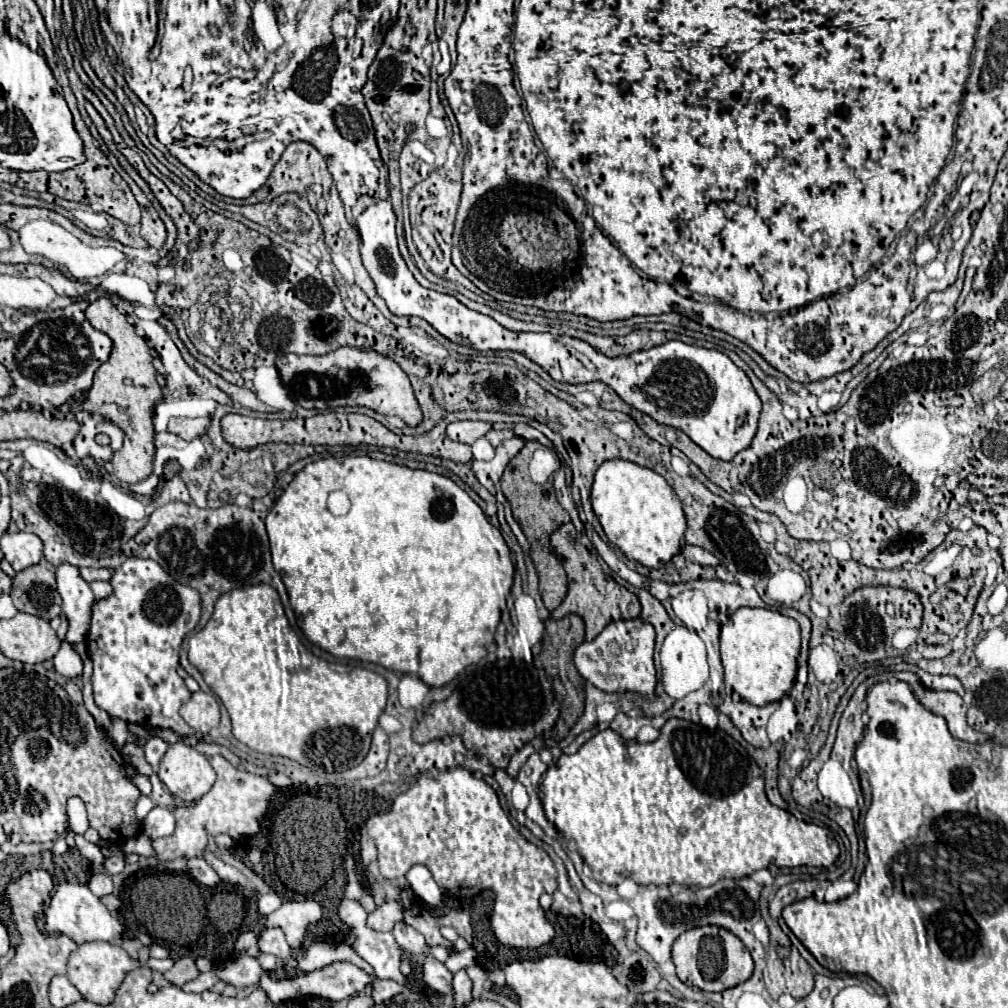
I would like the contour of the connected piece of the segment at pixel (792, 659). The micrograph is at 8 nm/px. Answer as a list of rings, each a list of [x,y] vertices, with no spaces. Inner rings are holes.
[[[738,609],[720,633],[720,653],[724,681],[744,701],[764,705],[780,701],[790,693],[796,679],[796,659],[800,653],[800,627],[794,619],[772,609]]]

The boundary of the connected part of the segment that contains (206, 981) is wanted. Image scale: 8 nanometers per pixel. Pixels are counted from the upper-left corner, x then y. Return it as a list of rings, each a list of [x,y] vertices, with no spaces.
[[[210,971],[210,973],[200,973],[200,977],[198,977],[198,979],[194,979],[194,981],[186,983],[182,989],[184,989],[184,991],[194,991],[194,993],[200,993],[200,991],[212,989],[218,981],[220,981],[220,979],[218,979],[218,975],[216,975],[214,971]]]

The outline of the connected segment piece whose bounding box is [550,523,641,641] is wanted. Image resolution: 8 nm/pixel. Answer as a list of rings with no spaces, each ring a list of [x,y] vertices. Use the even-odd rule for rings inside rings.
[[[564,523],[556,533],[552,533],[550,545],[552,545],[552,551],[562,559],[562,565],[568,573],[568,595],[566,595],[568,601],[566,601],[566,605],[562,601],[562,605],[552,611],[554,619],[560,619],[560,617],[566,617],[566,615],[573,613],[580,615],[586,623],[586,641],[592,641],[608,623],[639,617],[641,605],[637,596],[617,582],[615,583],[610,576],[602,571],[596,557],[582,543],[578,543],[576,529],[572,523]],[[568,607],[574,607],[574,609],[568,609]]]

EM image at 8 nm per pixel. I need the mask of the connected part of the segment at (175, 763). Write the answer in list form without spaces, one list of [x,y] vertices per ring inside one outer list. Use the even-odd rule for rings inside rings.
[[[182,741],[168,747],[160,761],[158,777],[174,795],[175,802],[202,799],[216,781],[216,773],[208,759]]]

